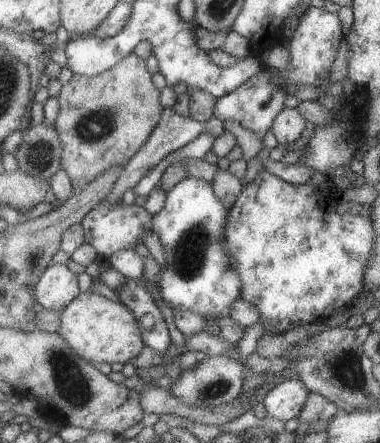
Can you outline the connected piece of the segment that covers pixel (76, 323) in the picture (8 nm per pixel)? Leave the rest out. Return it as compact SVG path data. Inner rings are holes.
M91 290L78 293L74 300L60 312L61 325L58 332L66 339L76 355L96 364L132 362L145 346L135 314L124 303L108 299Z

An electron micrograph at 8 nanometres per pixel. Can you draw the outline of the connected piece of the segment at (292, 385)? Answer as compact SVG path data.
M300 378L282 381L263 398L267 416L284 423L290 418L300 416L308 395L309 390Z

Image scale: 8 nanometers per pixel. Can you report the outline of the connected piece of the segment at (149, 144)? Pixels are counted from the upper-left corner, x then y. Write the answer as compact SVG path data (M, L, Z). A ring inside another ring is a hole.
M163 108L161 119L150 133L149 139L145 140L145 143L134 153L134 156L131 156L130 160L124 164L114 188L102 203L106 201L111 203L122 199L124 192L129 188L134 188L165 156L168 156L170 152L183 148L201 132L208 132L218 138L224 131L224 121L216 115L206 122L200 122L194 120L190 115L178 115L172 108Z

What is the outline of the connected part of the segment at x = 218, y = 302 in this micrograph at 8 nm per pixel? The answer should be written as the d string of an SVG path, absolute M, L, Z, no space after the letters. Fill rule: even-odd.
M188 177L175 184L166 194L164 207L153 214L153 231L156 232L165 250L166 266L161 268L161 296L172 310L186 309L202 315L206 320L228 315L233 302L241 298L239 278L229 262L223 248L223 232L227 219L227 209L213 191L212 185L204 179Z

